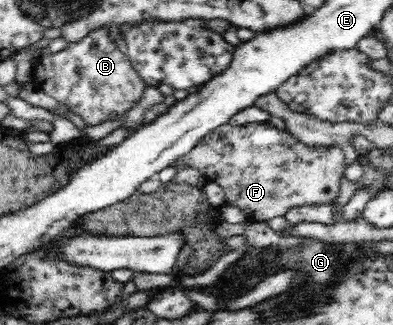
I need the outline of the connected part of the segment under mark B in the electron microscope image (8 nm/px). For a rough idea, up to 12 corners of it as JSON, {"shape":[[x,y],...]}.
{"shape":[[110,27],[41,56],[41,90],[88,126],[147,84]]}

